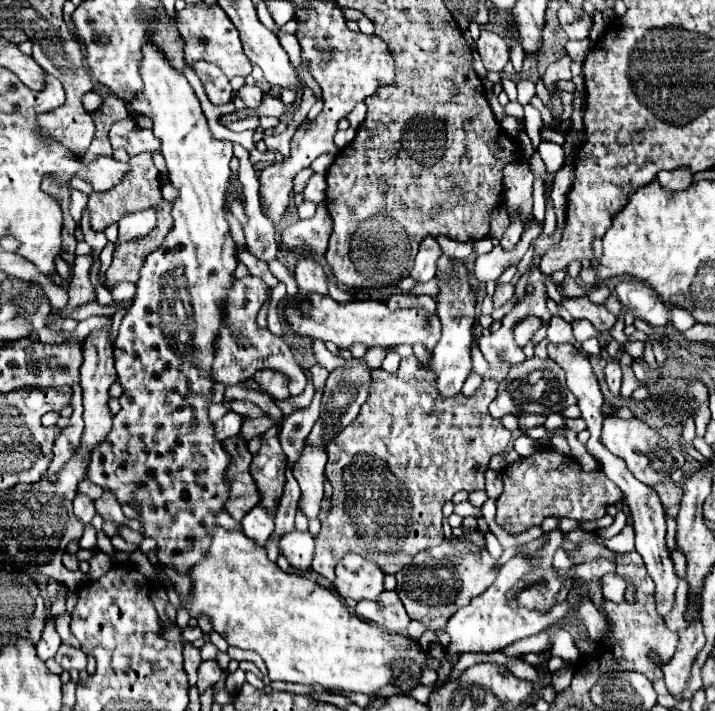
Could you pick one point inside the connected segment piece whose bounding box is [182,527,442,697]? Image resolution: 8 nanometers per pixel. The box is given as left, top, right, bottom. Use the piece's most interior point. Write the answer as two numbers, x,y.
305,635

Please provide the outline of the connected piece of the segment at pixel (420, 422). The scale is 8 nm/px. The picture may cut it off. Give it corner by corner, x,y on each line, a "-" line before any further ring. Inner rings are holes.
534,281
534,287
534,295
524,297
522,303
518,303
502,319
498,329
492,329
488,335
478,339
479,348
485,359
488,359
490,369
482,387
472,397
464,397
460,393
450,399
440,399
434,391
434,373
428,365
420,367
416,357
402,359
396,375
390,375
382,369
372,371
370,395
362,405
358,419
342,429
340,439
334,439
328,447
326,477
334,487
332,509
346,509
358,505
364,507
366,501
358,501
358,495
368,495
368,473
376,473
376,479
380,479
384,487
378,489
380,495
376,497
372,511
378,511
378,517
382,517
382,527
322,527
318,537
314,537
314,571
324,575
328,581
334,581
336,561
340,561
350,551
370,553
368,547
370,539
374,537
388,537
388,541
396,541
396,535
402,535
404,543
410,547
406,551
402,549
402,553
408,555
436,547
445,538
442,532
442,507
445,502
451,501
453,495
462,489
484,489
484,473
488,469
490,457
504,453
512,437
500,419
494,419
488,411
490,401
496,397
498,383
506,377
508,369
514,363
524,361
524,351
514,343
512,329
526,315
536,315
545,324
552,318
546,307
546,285
542,281
-
498,357
504,357
506,363
500,365
-
438,469
442,475
438,475
-
406,527
420,527
420,537
415,533
409,534
-
321,549
326,549
326,552

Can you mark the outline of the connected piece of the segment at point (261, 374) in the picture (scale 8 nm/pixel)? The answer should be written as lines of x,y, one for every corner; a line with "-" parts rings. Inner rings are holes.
264,369
264,371
256,371
254,373
254,381
272,397
272,399
286,399
290,393
288,393
288,387
286,387
286,377
278,371
270,371
270,369

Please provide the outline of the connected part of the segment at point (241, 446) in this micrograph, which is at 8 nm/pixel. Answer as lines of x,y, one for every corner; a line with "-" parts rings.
242,435
228,437
224,441
224,449
232,455
232,463
228,469
228,479
230,479
230,497
224,505
224,509
236,519
242,521
242,517
256,505
260,503
258,489
254,487
254,481
250,477
250,463
252,455
248,453
246,439

